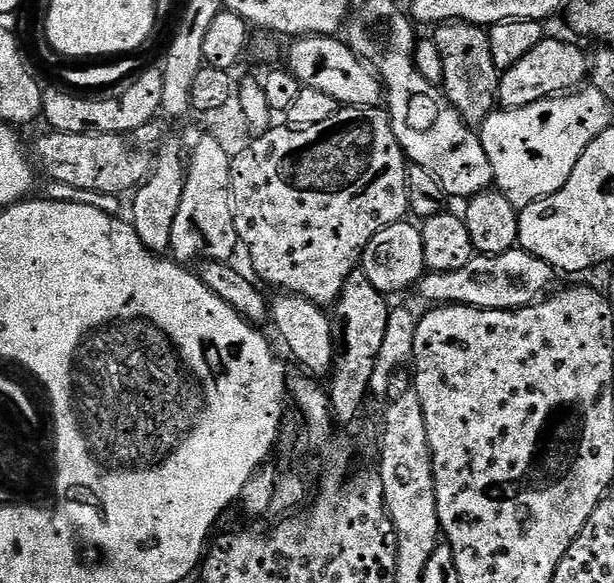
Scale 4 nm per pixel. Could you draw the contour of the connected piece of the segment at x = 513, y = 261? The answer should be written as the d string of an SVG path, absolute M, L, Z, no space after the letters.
M514 248L502 254L477 254L455 272L427 272L415 287L425 304L473 306L476 310L518 310L542 301L550 293L555 271L526 250Z

